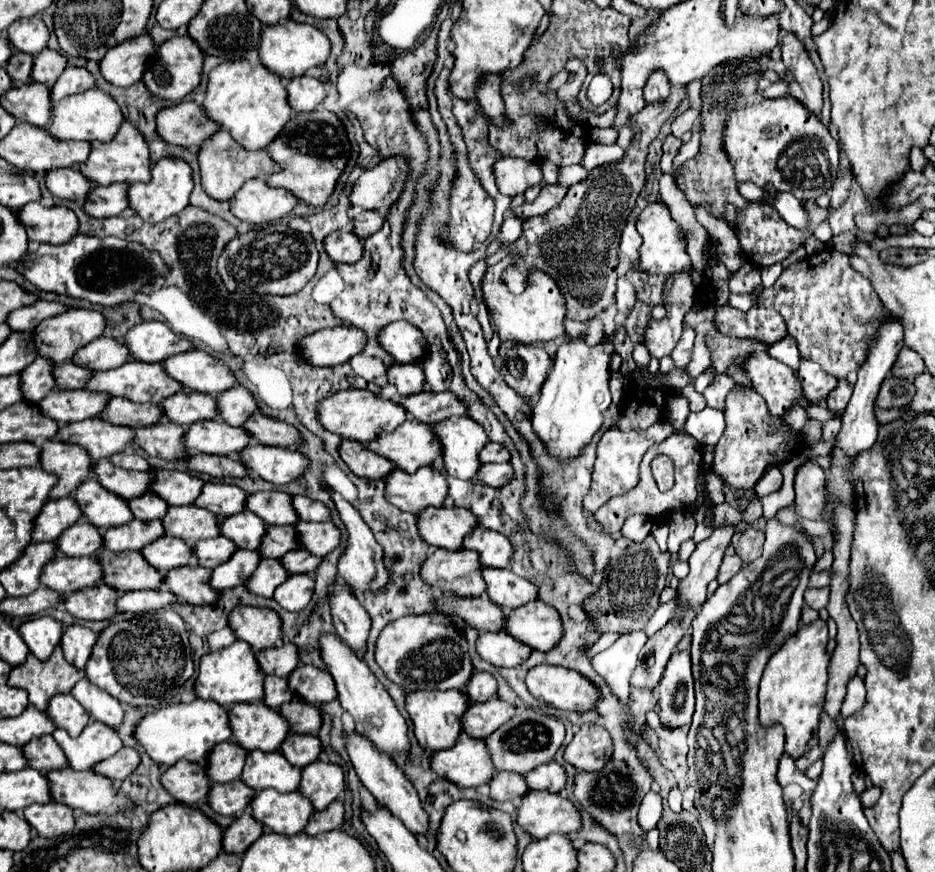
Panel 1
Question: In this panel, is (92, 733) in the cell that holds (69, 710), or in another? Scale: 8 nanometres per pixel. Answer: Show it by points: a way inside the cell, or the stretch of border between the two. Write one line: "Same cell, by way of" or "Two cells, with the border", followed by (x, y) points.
Two cells, with the border (56, 729), (63, 729), (71, 738), (76, 738), (91, 720)

